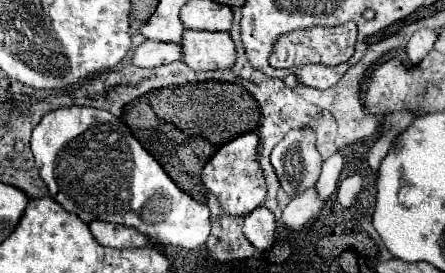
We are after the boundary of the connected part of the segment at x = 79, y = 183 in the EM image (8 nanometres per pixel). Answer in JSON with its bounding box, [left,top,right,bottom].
[31,106,211,250]

